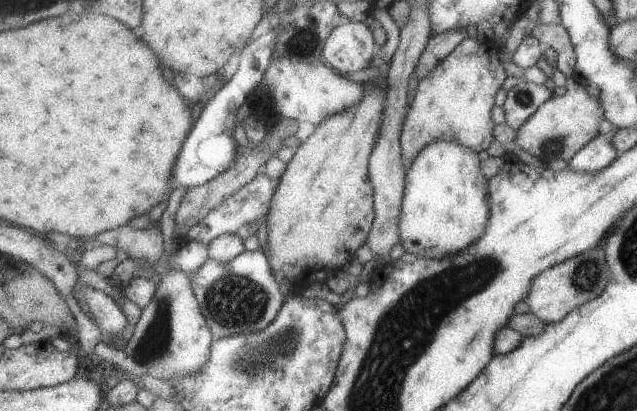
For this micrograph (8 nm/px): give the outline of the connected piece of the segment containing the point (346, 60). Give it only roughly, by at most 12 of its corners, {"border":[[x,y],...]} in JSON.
{"border":[[337,26],[323,58],[342,75],[362,71],[378,49],[372,28]]}

